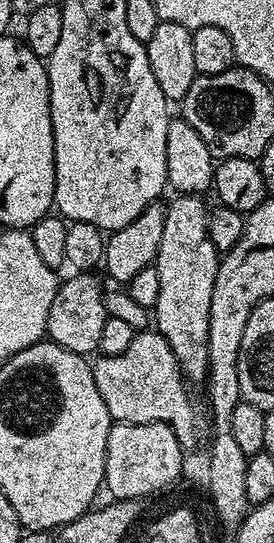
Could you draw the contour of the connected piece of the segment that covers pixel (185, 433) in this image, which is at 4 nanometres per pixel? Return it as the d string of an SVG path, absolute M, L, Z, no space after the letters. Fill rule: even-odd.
M156 330L138 331L133 337L131 346L123 354L114 356L98 355L92 361L93 377L95 386L99 386L99 395L103 397L103 402L111 417L118 424L146 424L147 422L163 422L175 430L175 438L181 444L182 449L193 448L201 439L207 436L207 420L197 413L197 408L193 405L193 400L189 397L187 381L181 375L179 362L175 362L175 354L171 354L171 346L167 346L167 338L159 334Z

